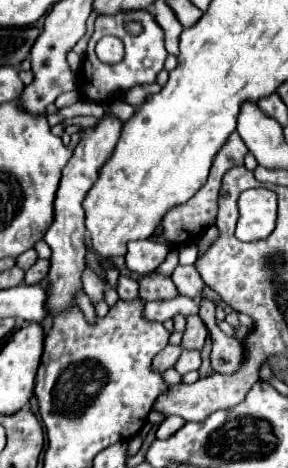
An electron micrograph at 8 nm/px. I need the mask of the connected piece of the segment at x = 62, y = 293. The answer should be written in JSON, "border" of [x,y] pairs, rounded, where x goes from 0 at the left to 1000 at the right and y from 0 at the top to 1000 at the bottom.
{"border":[[[368,241],[333,271],[306,271],[285,280],[278,301],[236,344],[236,353],[215,365],[215,382],[208,382],[208,400],[194,412],[194,468],[174,481],[174,489],[153,502],[153,515],[181,528],[181,549],[174,549],[174,613],[167,622],[167,660],[188,673],[201,673],[215,660],[257,652],[257,626],[271,618],[285,618],[285,579],[299,571],[299,524],[292,524],[292,447],[285,447],[285,429],[299,421],[299,412],[313,408],[313,400],[326,395],[326,387],[340,382],[340,361],[361,353],[361,344],[382,335],[396,310],[417,297],[417,280],[424,280],[424,259],[389,246]]]}

